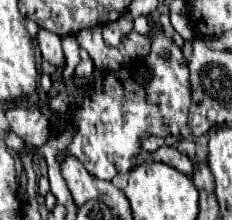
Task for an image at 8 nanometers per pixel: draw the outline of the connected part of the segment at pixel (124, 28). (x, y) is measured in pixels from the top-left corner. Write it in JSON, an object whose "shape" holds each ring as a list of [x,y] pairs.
{"shape":[[[123,17],[123,19],[119,19],[119,21],[103,27],[103,41],[105,41],[107,45],[117,47],[117,45],[121,43],[121,37],[127,35],[131,29],[133,29],[133,21],[127,19],[127,17]]]}

